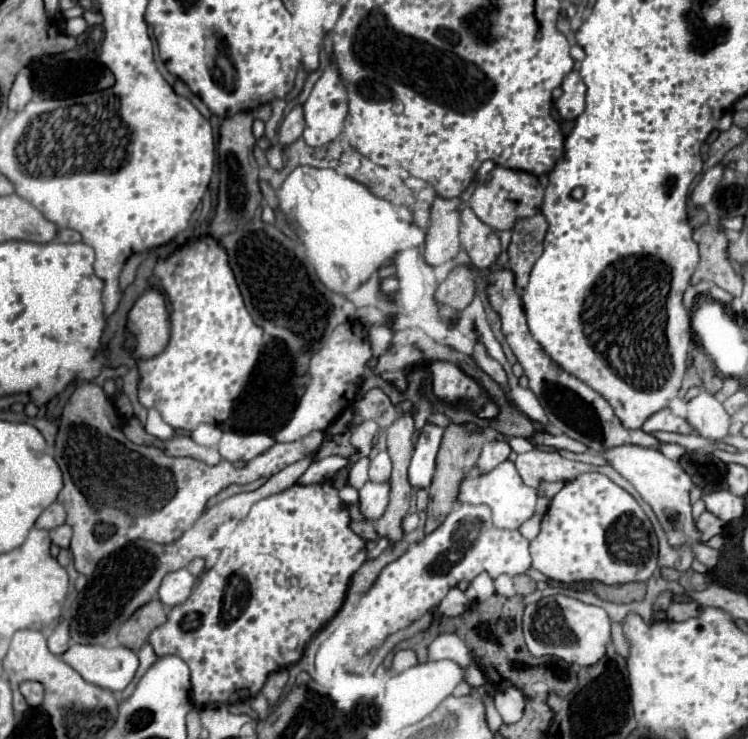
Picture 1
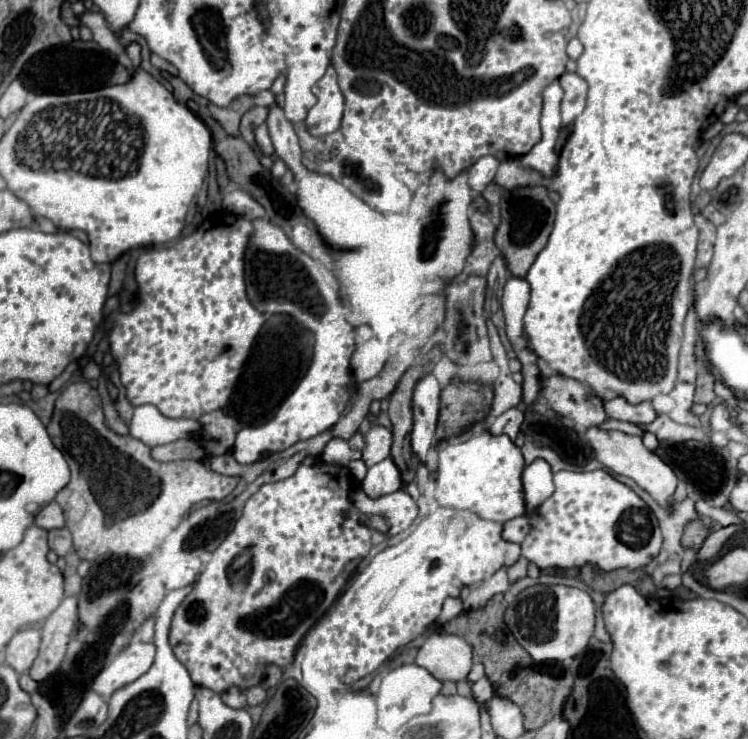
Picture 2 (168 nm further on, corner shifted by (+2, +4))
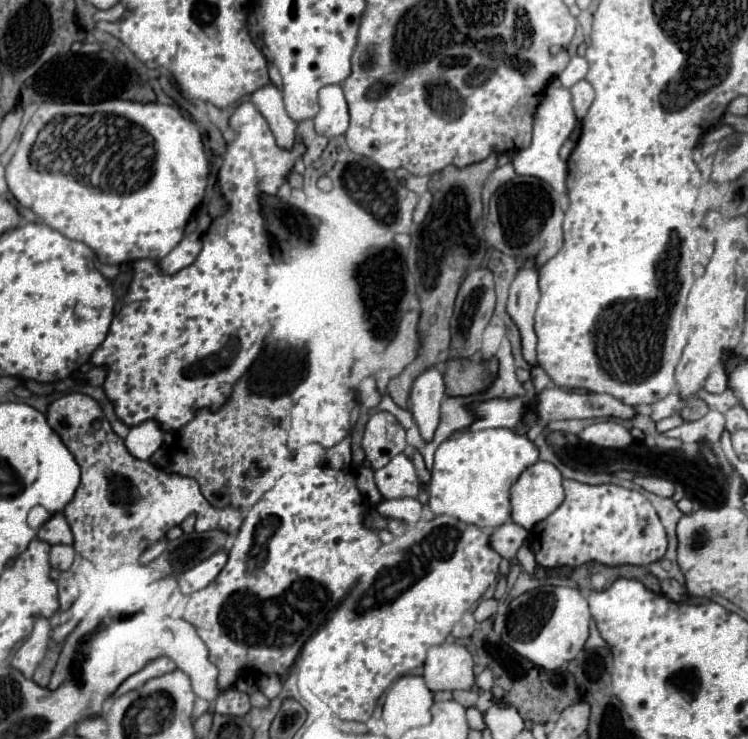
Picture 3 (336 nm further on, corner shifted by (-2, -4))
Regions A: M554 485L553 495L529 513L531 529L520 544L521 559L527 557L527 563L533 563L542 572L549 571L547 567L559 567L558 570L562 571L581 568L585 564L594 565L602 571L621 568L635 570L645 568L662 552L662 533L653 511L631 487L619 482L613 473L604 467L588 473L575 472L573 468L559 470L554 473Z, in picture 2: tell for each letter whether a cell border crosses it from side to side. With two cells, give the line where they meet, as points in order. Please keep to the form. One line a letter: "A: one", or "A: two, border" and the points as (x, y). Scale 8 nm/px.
A: one

